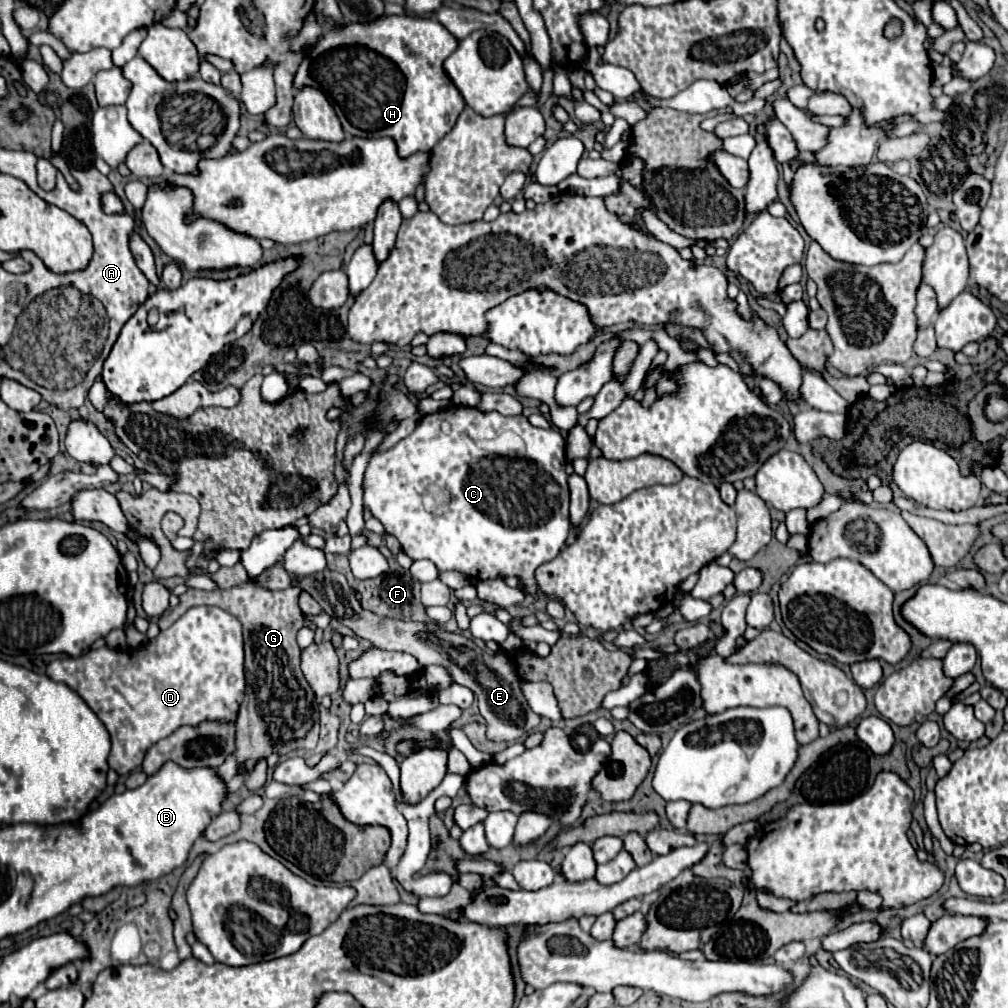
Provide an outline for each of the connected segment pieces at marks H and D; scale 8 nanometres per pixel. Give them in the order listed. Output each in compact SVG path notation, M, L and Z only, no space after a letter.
M382 15L382 19L374 19L370 23L346 23L340 27L328 27L322 37L304 47L304 59L302 59L302 67L296 71L294 77L294 89L302 89L302 87L318 87L320 91L324 91L324 95L336 105L336 115L342 123L342 129L354 137L362 137L362 139L372 139L372 137L390 137L396 141L398 147L398 155L402 159L418 153L418 151L430 151L456 123L460 111L464 109L464 99L460 95L460 91L456 89L456 85L452 85L450 77L444 73L442 69L442 61L456 49L458 41L454 39L454 35L450 35L436 19L420 19L414 15Z
M192 607L172 627L158 633L144 647L134 651L122 649L90 649L80 657L54 659L46 675L58 683L68 685L78 697L96 713L112 739L108 765L118 775L128 775L142 765L144 753L156 741L172 735L182 725L198 725L204 721L234 723L238 707L244 699L244 639L242 625L236 617L220 607Z

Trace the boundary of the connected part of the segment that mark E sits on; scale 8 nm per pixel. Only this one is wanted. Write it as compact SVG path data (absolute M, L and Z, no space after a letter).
M322 571L314 575L302 577L302 589L306 589L322 607L324 613L338 619L342 625L350 627L358 637L370 641L372 645L388 651L404 651L414 655L422 667L438 665L444 667L452 679L452 683L468 687L474 691L480 707L480 715L486 719L488 725L488 739L492 741L524 741L540 723L540 715L534 715L530 711L530 705L526 703L520 679L514 671L514 665L506 657L506 653L488 653L480 649L470 637L448 633L442 625L434 621L416 623L416 621L402 621L402 619L386 619L382 615L374 615L372 611L366 611L358 597L354 595L352 587L348 585L346 577L336 571Z

